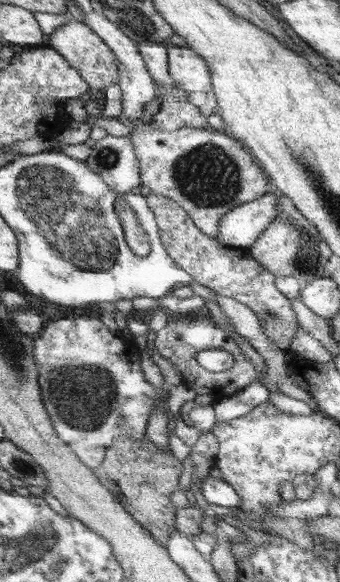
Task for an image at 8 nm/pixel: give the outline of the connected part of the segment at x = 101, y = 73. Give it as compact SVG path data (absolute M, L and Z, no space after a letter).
M71 20L65 25L56 28L49 35L50 47L57 49L62 56L69 61L69 64L77 69L85 78L85 82L90 84L92 89L106 92L112 84L118 84L121 79L119 65L120 62L110 45L94 32L93 28L84 22Z

